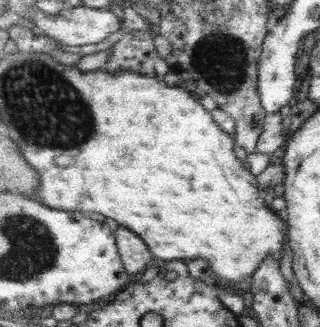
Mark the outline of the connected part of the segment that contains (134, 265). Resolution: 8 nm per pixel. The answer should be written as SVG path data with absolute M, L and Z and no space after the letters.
M119 226L115 231L122 262L129 274L137 277L147 268L148 261L154 257L150 247L133 230Z

